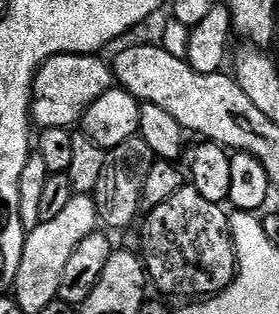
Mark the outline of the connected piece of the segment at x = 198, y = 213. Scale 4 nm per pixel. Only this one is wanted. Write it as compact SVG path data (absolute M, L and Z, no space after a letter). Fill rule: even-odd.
M188 184L169 196L165 204L146 211L141 257L150 285L168 294L163 296L204 298L219 293L235 278L237 263L230 215L223 209L220 203L206 200L195 186Z

